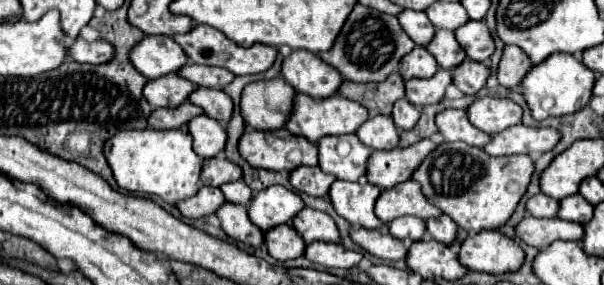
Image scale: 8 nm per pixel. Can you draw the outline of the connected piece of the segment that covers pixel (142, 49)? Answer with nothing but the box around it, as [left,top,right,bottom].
[130,35,188,79]

